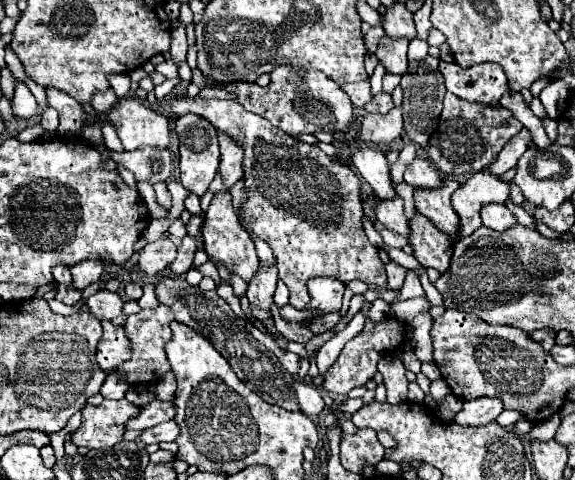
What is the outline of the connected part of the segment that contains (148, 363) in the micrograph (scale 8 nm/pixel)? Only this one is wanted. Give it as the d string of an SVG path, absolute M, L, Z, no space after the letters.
M158 305L154 309L142 309L136 315L128 315L126 323L124 323L124 331L126 337L130 341L130 349L132 349L132 359L124 361L122 367L116 367L114 373L126 381L128 385L138 385L138 383L156 383L166 371L170 371L168 365L168 357L164 353L164 345L168 343L168 339L172 337L172 329L170 323L174 321L174 311L166 305Z

